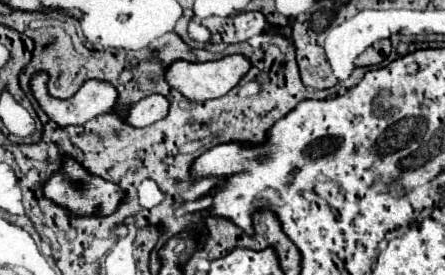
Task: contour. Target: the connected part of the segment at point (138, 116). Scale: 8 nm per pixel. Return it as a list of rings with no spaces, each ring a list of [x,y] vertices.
[[[151,94],[129,110],[129,124],[135,128],[149,126],[149,124],[161,120],[167,114],[167,110],[169,110],[167,98],[163,94]]]

